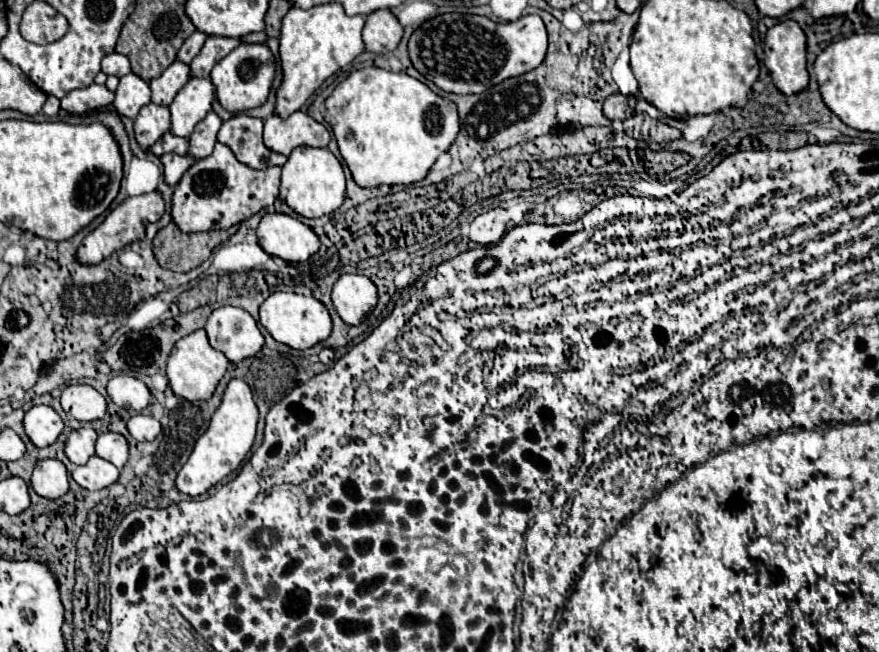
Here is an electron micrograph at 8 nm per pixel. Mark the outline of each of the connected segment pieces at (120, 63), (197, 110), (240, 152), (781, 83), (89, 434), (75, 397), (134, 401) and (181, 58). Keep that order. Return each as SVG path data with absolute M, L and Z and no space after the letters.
M108 54L108 56L104 56L104 60L102 60L102 72L104 74L114 74L114 76L126 76L128 72L130 72L130 62L128 62L128 58L124 56L124 54Z
M190 78L170 108L170 132L188 138L194 126L212 110L214 84L208 78Z
M236 114L224 122L218 130L218 142L226 144L238 162L254 168L266 170L270 166L284 166L286 158L282 154L270 152L262 142L262 120L246 114Z
M784 20L766 32L764 64L782 94L798 94L808 86L806 36L794 20Z
M84 426L80 430L74 430L68 440L66 440L66 456L70 458L72 464L86 464L96 452L94 452L94 444L96 444L96 430L92 430L90 426Z
M72 384L62 392L60 404L78 422L94 422L106 414L106 398L92 386Z
M114 376L108 382L108 394L114 404L128 406L136 412L144 410L150 404L148 386L134 376Z
M196 30L192 36L188 36L188 38L184 40L182 48L180 48L180 50L178 50L178 54L176 54L176 60L178 60L178 62L182 62L182 64L190 64L190 62L192 62L192 58L200 52L200 48L202 48L204 40L206 40L206 36L202 36L202 32L198 32L198 30Z

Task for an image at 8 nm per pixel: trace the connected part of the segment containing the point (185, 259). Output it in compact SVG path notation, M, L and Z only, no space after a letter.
M174 222L166 224L152 240L154 256L158 264L172 272L190 272L192 268L200 266L212 250L228 240L238 226L232 226L228 230L210 230L210 232L196 232L196 234L184 234L176 228Z

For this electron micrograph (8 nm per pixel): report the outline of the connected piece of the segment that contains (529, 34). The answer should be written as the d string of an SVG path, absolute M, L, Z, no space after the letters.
M438 14L416 28L408 40L412 66L440 90L454 94L480 94L506 78L530 72L542 64L546 48L546 26L538 14L502 24L474 14Z

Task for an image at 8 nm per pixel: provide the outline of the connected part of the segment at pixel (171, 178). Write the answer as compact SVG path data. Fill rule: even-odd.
M170 152L170 154L162 154L160 162L164 164L164 182L170 188L174 188L178 184L178 180L182 178L182 174L190 168L194 158L192 156L178 156L178 154Z

